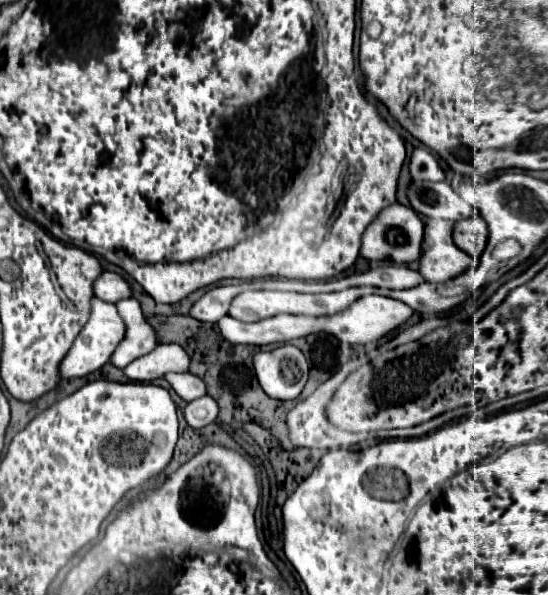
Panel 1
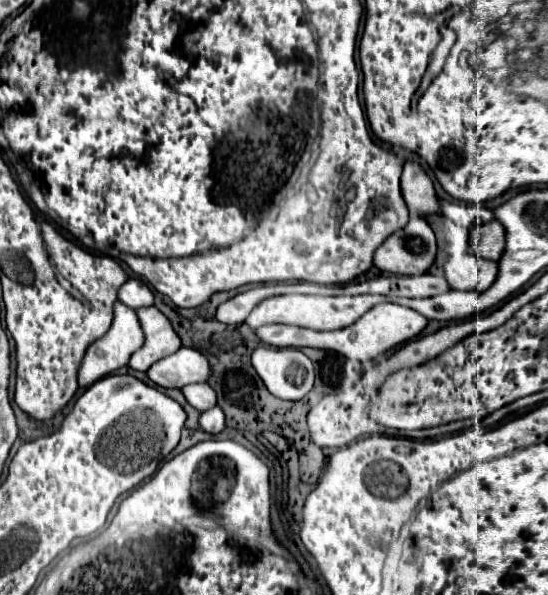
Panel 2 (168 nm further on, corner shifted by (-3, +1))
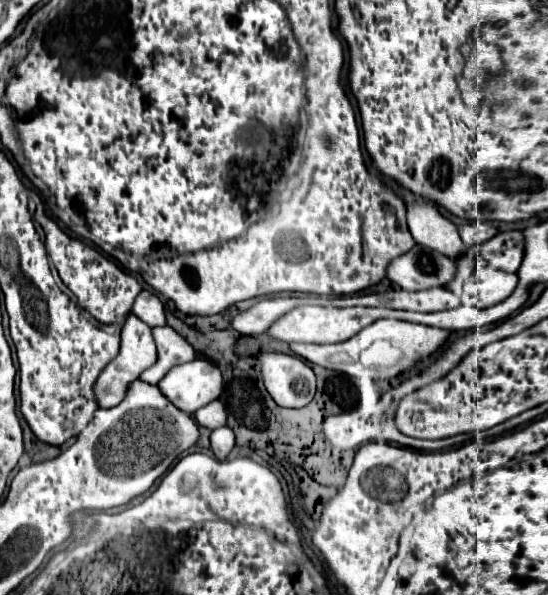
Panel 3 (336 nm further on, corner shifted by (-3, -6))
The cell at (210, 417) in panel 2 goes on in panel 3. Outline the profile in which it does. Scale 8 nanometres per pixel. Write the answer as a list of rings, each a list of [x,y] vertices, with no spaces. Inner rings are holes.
[[[227,426],[211,432],[211,450],[219,460],[225,460],[233,450],[233,446],[235,446],[235,434]]]

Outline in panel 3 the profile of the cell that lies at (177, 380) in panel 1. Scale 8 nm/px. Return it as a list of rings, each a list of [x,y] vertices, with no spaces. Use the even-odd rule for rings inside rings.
[[[215,400],[215,402],[199,408],[199,410],[195,412],[195,420],[197,420],[203,428],[207,428],[207,430],[217,430],[219,426],[225,426],[225,424],[227,424],[225,406],[223,406],[219,400]]]

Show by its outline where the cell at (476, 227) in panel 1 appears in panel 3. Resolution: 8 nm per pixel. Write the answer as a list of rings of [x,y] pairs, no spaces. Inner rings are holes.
[[[499,232],[481,246],[481,258],[497,270],[517,272],[523,262],[523,232]]]

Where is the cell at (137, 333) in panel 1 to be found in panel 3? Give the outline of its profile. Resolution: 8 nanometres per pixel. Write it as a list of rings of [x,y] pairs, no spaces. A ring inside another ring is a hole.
[[[171,326],[153,328],[153,338],[157,342],[159,360],[155,366],[147,368],[141,374],[143,382],[157,384],[167,374],[167,370],[171,370],[171,366],[179,366],[183,362],[193,362],[197,358],[193,346],[183,336],[179,336]]]

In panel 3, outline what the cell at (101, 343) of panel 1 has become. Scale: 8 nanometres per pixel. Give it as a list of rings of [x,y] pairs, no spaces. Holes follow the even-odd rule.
[[[129,314],[123,330],[121,330],[121,350],[119,356],[105,366],[105,370],[101,372],[101,376],[95,382],[95,396],[101,408],[111,408],[117,406],[127,392],[127,386],[131,386],[131,382],[135,382],[139,378],[139,374],[147,368],[151,368],[151,364],[155,364],[157,358],[157,348],[155,348],[155,340],[153,334],[149,330],[149,326],[139,320],[135,314]]]

